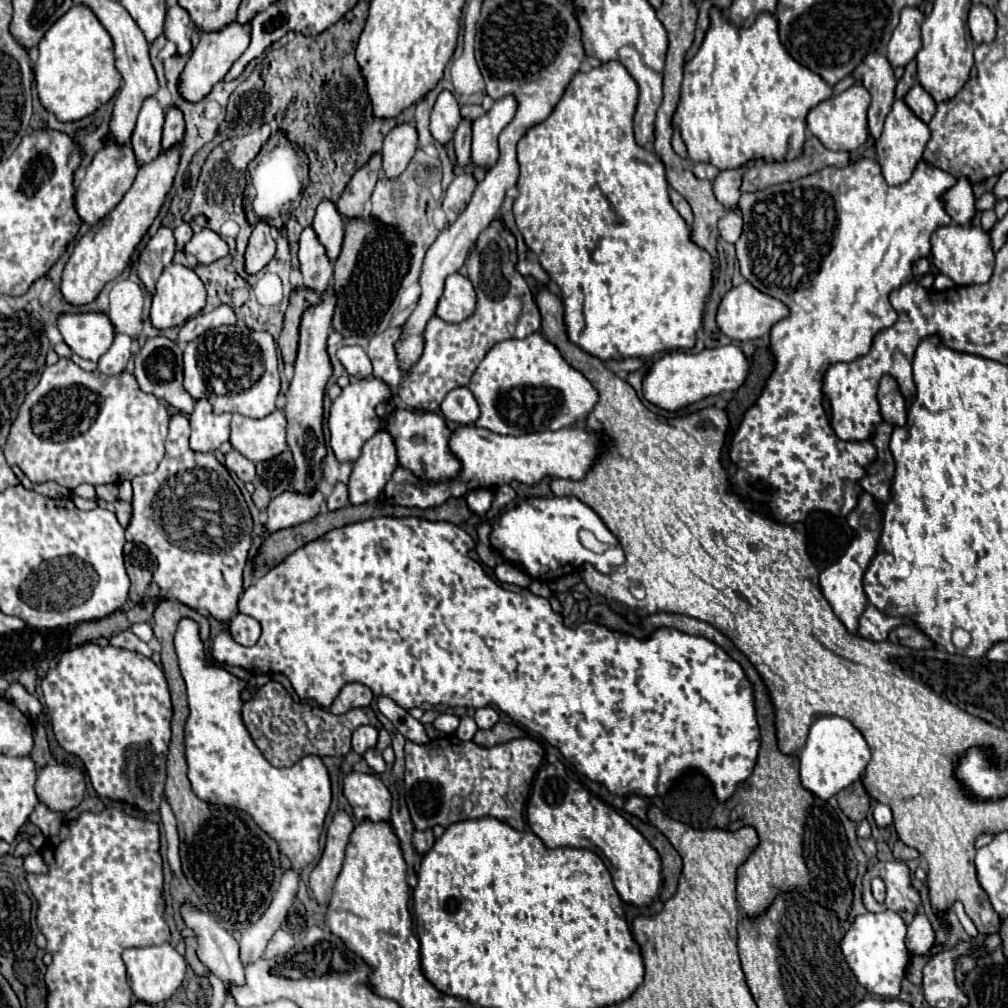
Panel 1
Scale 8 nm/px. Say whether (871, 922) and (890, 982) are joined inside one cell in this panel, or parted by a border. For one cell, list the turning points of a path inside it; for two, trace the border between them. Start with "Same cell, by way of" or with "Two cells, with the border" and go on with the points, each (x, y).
Same cell, by way of (881, 951)

